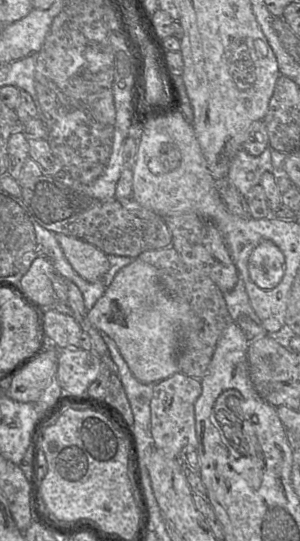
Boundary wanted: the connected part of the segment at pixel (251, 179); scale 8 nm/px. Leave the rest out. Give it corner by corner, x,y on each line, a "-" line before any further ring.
267,147
259,156
251,156
240,149
233,157
229,166
228,182
244,196
249,190
260,183
264,173
277,173
271,161
272,148

